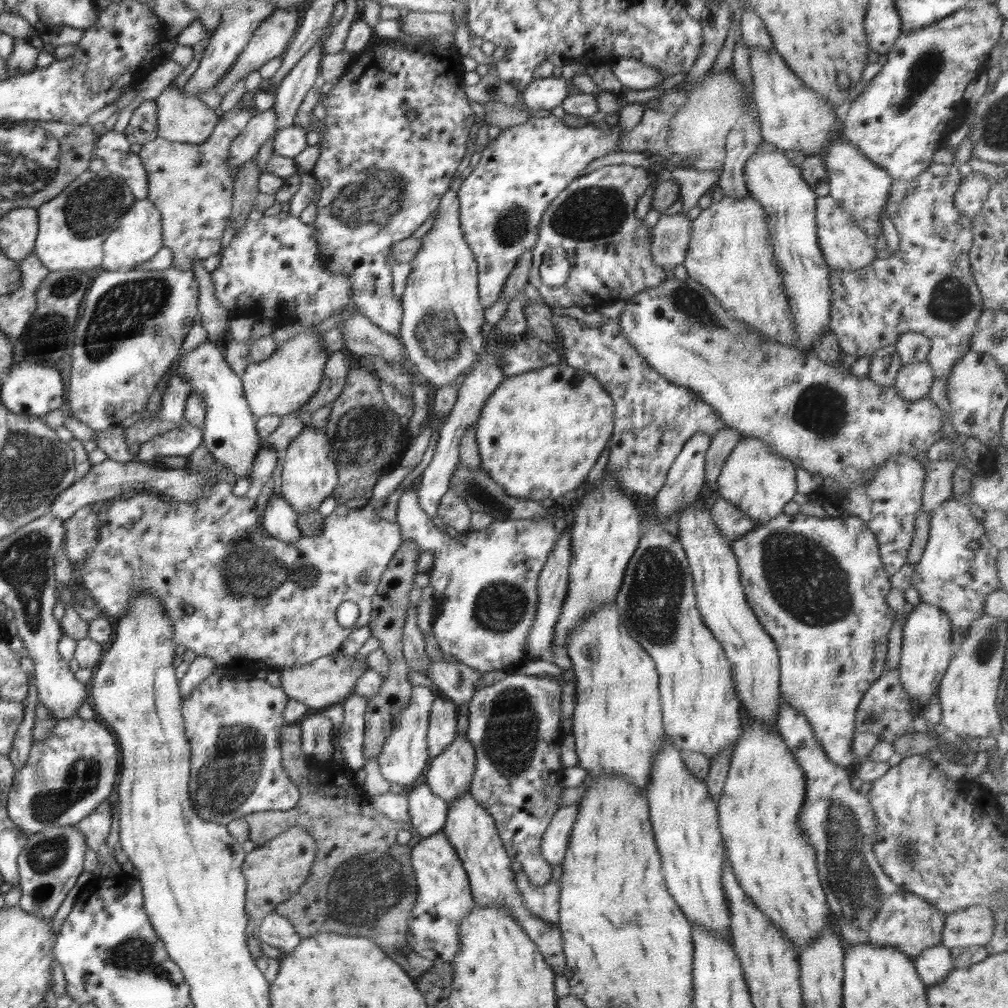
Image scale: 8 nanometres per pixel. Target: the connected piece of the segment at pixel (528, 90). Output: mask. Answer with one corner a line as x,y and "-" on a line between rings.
554,75
548,78
534,79
521,92
528,108
536,110
552,110
567,97
568,84
564,77

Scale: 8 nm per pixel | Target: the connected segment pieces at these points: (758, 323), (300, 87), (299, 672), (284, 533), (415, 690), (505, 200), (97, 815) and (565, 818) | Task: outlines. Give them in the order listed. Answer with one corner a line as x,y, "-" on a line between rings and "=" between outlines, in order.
750,193
743,198
731,198
724,195
706,209
702,209
699,216
693,220
689,238
689,248
684,259
684,266
688,276
710,289
720,304
728,311
742,319
750,329
760,331
766,339
788,346
794,346
796,341
796,324
790,315
784,280
778,268
778,261
770,243
770,229
766,221
766,211
762,203
754,199
=
338,4
332,11
332,17
328,21
328,27
322,31
317,44
314,44
308,53
300,60
294,68
282,79
275,94
275,102
272,107
278,113
276,120
276,132
280,129
288,128
294,125
295,116
299,110
301,102
307,95
307,92
313,88
314,80
319,76
320,64
323,58
323,47
328,40
336,24
344,16
345,5
=
336,651
328,656
322,656
313,663
282,670
281,687
289,699
298,700
309,708
318,709
338,705
352,694
356,681
367,670
368,666
364,661
365,658
356,658
=
272,493
264,509
263,528
272,538
292,542
301,538
297,526
298,513
284,497
=
413,686
408,705
404,711
394,719
394,729
384,741
377,761
382,776
390,782
396,782
404,786
414,786
423,780
429,766
429,754
427,747
427,728
432,703
437,692
426,686
=
554,115
530,117
522,124
512,125
500,131
498,137
489,141
480,153
480,159
473,171
462,181
457,192
460,207
460,227
464,239
476,258
478,268
479,302
484,308
492,306
499,300
508,275
514,270
518,258
531,250
538,240
538,230
544,210
552,200
563,192
571,183
588,168
596,158
616,152
620,146
622,133
612,130
609,134
596,125
584,125
580,128
566,125
=
99,804
92,814
88,815
86,819
80,820
73,826
76,826
78,832
84,832
86,838
86,846
90,850
94,850
98,854
100,860
112,860
110,850
106,848
106,840
110,832
110,824
112,823
112,804
=
578,804
562,807
554,813
554,817
548,823
542,835
540,854
550,867
562,865
576,815
578,815

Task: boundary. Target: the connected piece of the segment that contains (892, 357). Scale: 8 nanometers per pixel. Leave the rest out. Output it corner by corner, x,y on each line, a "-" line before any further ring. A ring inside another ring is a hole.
890,345
876,350
870,356
868,378
880,386
892,387
896,380
898,370
903,367
900,355
895,345

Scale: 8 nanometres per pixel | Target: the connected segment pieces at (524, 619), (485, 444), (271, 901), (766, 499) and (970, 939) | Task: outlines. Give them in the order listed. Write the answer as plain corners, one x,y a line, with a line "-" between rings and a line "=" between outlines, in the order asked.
417,481
404,488
398,498
396,518
404,541
414,542
420,553
434,554
434,563
427,573
438,601
438,613
433,620
432,632
440,650
481,674
526,662
526,637
538,609
538,579
556,540
563,536
567,528
565,518
548,515
539,522
530,519
504,520
493,522
484,530
470,531
463,537
457,535
451,538
420,508
=
568,363
548,365
528,372
520,373
516,376
506,377
500,382
499,388
488,398
487,404
482,408
479,420
475,426
476,442
481,469
488,473
488,476
504,487
504,490
512,496
522,497
528,500
541,502
543,498
556,499
570,490
584,487
588,484
588,472
594,467
600,454
613,434
614,404
609,395
603,390
600,381
590,373
574,368
=
290,826
286,832
269,838
266,844
246,853
241,867
247,881
245,912
252,918
268,916
276,906
296,895
306,881
316,856
316,842
302,826
=
744,436
738,441
718,475
718,496
740,507
744,515
757,524
765,524
769,518
783,512
784,505
796,494
797,467
786,458
771,451
768,442
758,437
=
979,905
947,914
941,933
941,946
950,950
985,946
991,940
994,923
993,912

